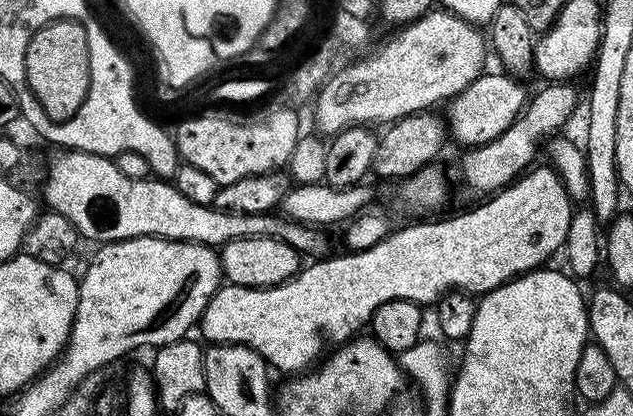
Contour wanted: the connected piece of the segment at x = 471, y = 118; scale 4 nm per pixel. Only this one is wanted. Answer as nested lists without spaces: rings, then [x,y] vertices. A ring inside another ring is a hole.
[[[505,71],[498,73],[483,72],[464,91],[460,91],[450,98],[445,106],[444,120],[448,126],[448,133],[462,144],[462,147],[483,145],[508,131],[512,123],[519,117],[528,104],[528,92],[521,85],[517,76],[511,76]]]

